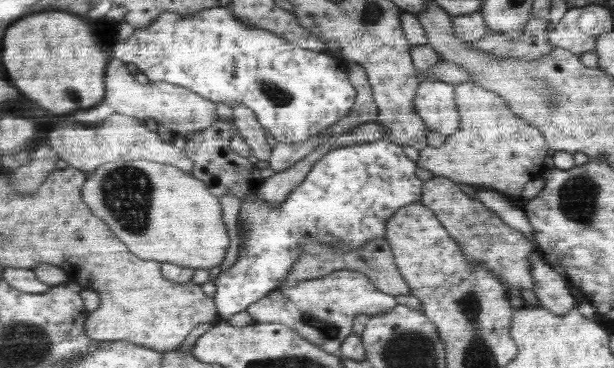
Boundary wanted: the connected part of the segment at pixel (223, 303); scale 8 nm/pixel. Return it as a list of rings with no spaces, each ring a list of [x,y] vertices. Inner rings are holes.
[[[383,138],[373,143],[347,144],[340,148],[333,148],[326,153],[304,178],[302,184],[286,197],[284,206],[270,208],[262,200],[256,200],[256,192],[241,198],[241,206],[237,222],[246,234],[246,240],[239,248],[238,258],[228,270],[220,271],[218,277],[213,278],[216,285],[214,302],[218,307],[221,319],[230,319],[236,313],[246,311],[256,301],[278,289],[287,278],[300,256],[300,241],[304,237],[324,237],[329,242],[330,237],[340,241],[341,248],[350,251],[362,249],[372,239],[383,237],[387,221],[404,206],[412,205],[423,196],[424,182],[414,176],[416,164],[404,156],[400,145]]]

